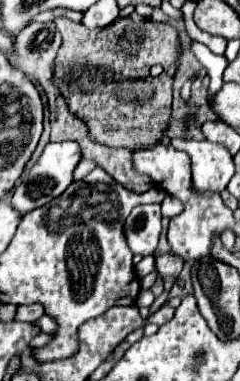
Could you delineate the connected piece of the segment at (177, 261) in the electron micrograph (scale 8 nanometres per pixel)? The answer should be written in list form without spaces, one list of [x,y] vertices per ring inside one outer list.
[[[159,254],[155,256],[155,264],[157,264],[157,272],[161,274],[163,282],[165,282],[165,290],[171,288],[171,284],[175,284],[181,268],[183,268],[183,260],[175,254]]]

